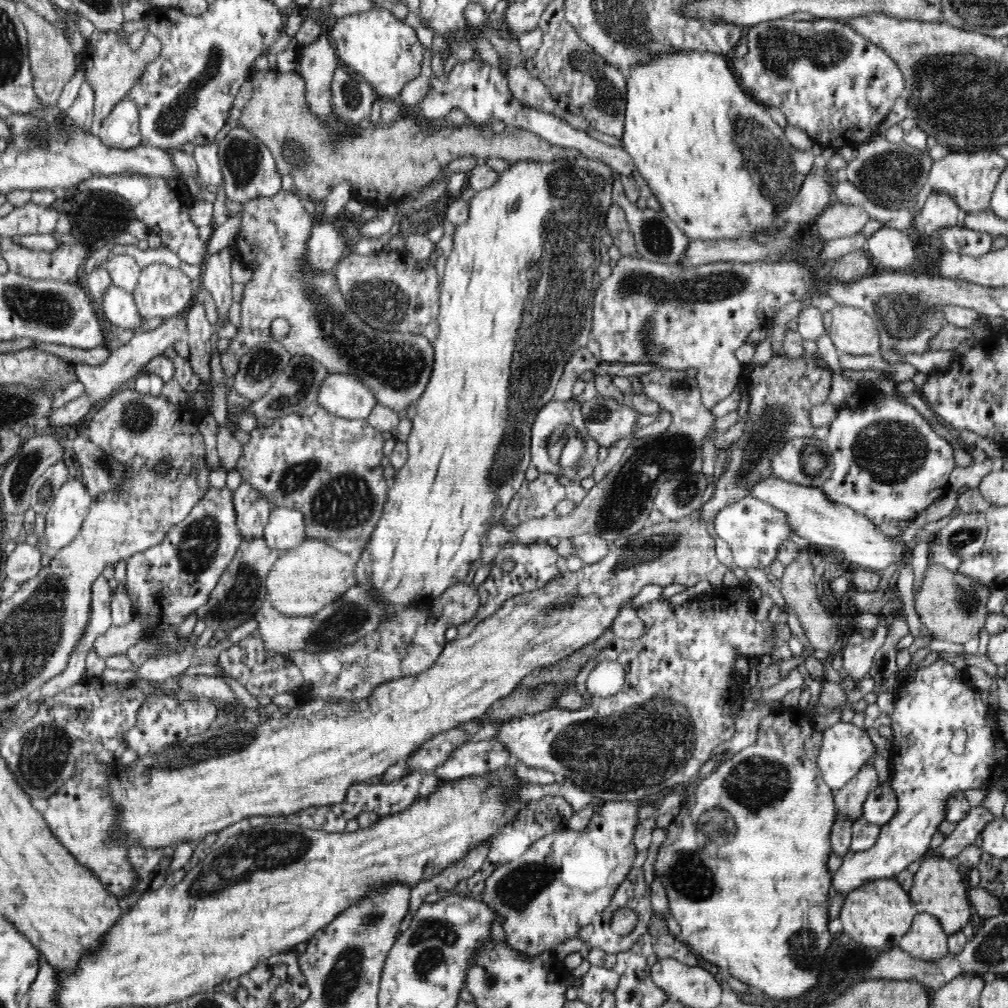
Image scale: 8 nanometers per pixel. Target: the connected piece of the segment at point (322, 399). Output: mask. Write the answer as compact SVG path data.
M328 373L320 385L317 403L334 416L366 420L377 400L355 376Z

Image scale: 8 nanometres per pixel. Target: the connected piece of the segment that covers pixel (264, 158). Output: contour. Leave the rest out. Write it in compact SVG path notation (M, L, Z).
M237 126L231 129L219 142L219 163L226 198L240 202L242 205L252 199L274 196L282 188L282 175L276 167L272 151L257 136Z

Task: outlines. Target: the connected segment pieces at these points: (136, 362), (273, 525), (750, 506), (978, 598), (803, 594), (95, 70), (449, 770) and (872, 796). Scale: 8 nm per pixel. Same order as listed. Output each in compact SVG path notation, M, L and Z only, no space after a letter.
M186 311L179 315L166 319L159 327L151 331L136 332L130 341L122 344L121 347L112 350L109 357L100 365L86 365L84 363L75 364L75 374L77 380L85 386L86 395L92 399L92 406L114 393L126 382L132 382L137 374L155 356L162 355L166 348L172 348L174 342L182 339L186 334Z
M274 507L264 528L264 541L270 549L276 549L278 557L282 558L287 550L302 544L308 538L305 528L302 512Z
M750 496L722 508L714 521L717 535L728 542L732 549L734 565L744 570L751 567L764 570L770 566L776 558L777 548L784 540L790 540L790 535L793 534L784 513Z
M930 561L922 584L914 593L914 606L922 624L934 639L964 644L984 627L989 615L986 605L988 596L989 588L979 586L975 580L958 571L952 572L942 564Z
M799 547L798 556L796 560L789 566L786 566L784 574L781 578L782 585L780 586L780 592L785 598L785 602L789 605L789 608L798 614L798 620L804 632L817 650L817 652L825 655L831 649L834 648L836 640L838 640L838 623L835 618L832 618L829 612L824 610L823 604L819 600L820 597L817 594L818 588L816 584L815 574L815 562L816 559L810 557L809 547Z
M95 29L82 52L81 66L84 71L84 79L92 86L95 93L95 107L90 127L90 133L94 136L100 133L103 120L112 112L116 104L124 100L129 91L139 82L138 78L142 70L146 68L146 64L158 58L161 51L161 42L150 32L144 36L142 45L136 51L128 47L123 39L124 37L118 37L114 33Z
M485 739L468 742L462 748L454 750L444 764L434 766L432 771L436 777L450 781L462 776L473 776L485 771L498 770L514 762L515 758L510 755L510 751L504 747L502 741Z
M879 784L866 797L861 817L881 827L896 814L897 808L897 796L891 785Z

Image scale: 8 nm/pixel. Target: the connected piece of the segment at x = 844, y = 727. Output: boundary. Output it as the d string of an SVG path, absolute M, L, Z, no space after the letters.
M839 721L826 728L822 732L822 736L817 765L824 782L836 792L854 778L854 775L867 763L867 760L876 754L876 749L872 738L865 729L856 726L852 722Z

